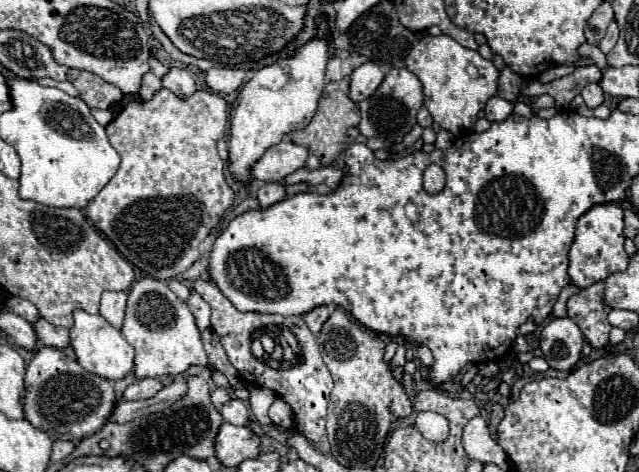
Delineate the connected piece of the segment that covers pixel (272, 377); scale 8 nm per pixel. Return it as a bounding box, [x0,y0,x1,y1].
[193,279,333,455]

